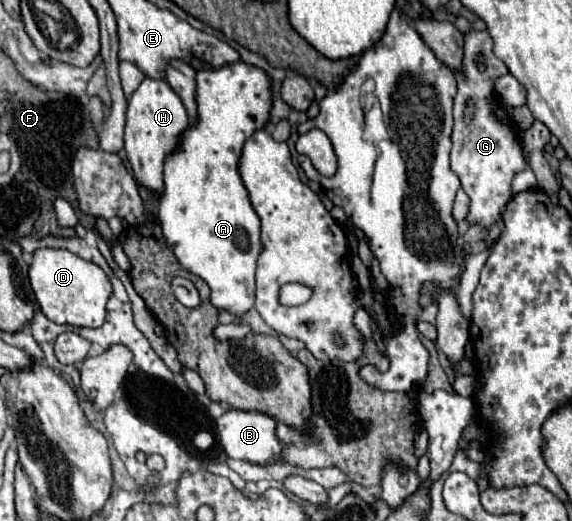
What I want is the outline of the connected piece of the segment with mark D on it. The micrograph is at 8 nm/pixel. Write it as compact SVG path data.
M37 249L29 267L29 279L41 311L51 321L69 323L73 327L101 327L105 323L105 305L113 289L105 271L95 263L65 249Z

